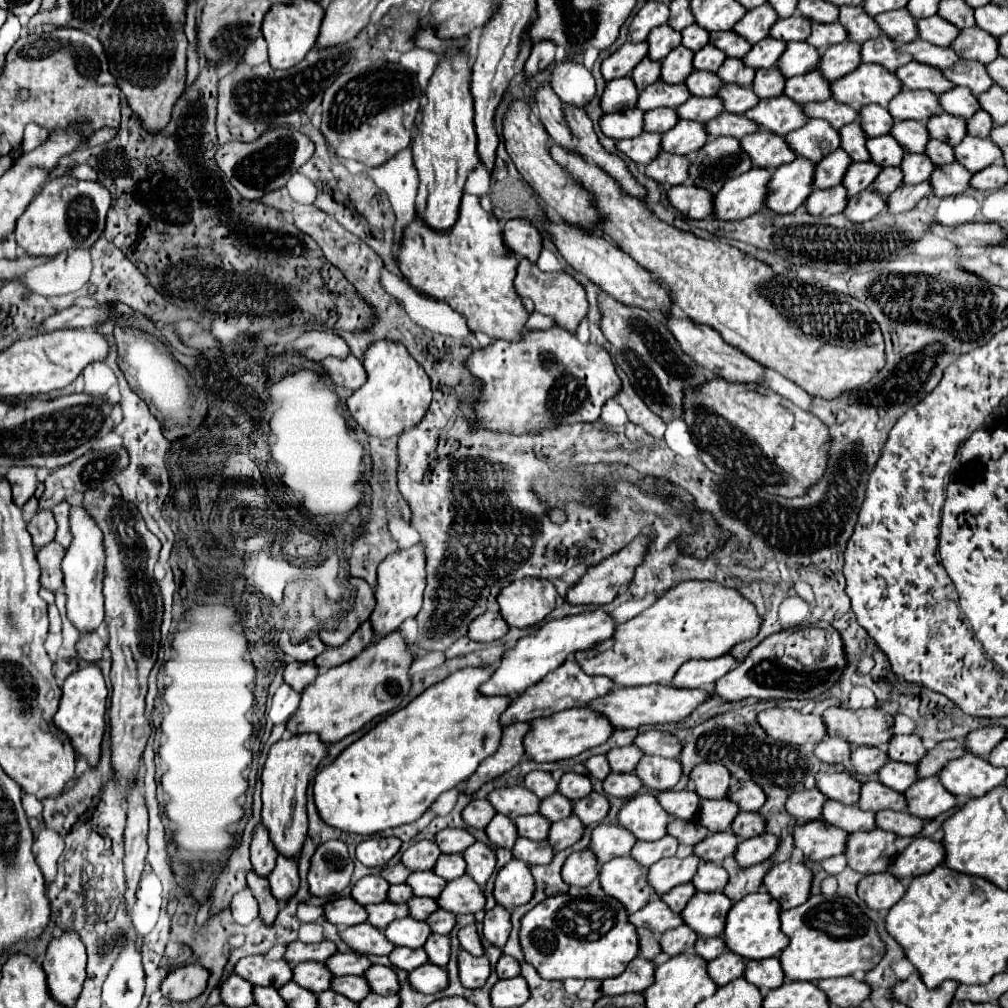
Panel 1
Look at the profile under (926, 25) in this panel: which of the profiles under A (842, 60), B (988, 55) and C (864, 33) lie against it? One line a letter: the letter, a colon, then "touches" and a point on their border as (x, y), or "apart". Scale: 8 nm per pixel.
A: apart
B: touches (955, 37)
C: apart

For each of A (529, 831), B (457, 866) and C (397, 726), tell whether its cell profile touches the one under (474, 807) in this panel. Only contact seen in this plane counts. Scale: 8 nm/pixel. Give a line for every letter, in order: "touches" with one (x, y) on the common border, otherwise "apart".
A: apart
B: apart
C: apart

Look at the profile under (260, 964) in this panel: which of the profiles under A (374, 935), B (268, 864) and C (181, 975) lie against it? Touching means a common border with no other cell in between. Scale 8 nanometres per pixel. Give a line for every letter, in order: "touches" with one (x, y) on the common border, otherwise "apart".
A: apart
B: apart
C: apart

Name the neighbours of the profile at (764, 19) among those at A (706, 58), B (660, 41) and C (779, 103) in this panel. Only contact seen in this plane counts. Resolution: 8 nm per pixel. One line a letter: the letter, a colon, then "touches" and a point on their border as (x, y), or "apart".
A: apart
B: apart
C: apart

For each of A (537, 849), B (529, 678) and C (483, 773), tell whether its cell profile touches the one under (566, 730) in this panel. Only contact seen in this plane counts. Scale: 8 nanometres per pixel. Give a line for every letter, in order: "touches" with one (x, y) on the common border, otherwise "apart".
A: apart
B: apart
C: touches (523, 739)

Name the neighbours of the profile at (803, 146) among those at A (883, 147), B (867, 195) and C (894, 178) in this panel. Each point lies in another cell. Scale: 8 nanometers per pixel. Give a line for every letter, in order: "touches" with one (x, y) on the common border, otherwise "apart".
A: apart
B: apart
C: apart

